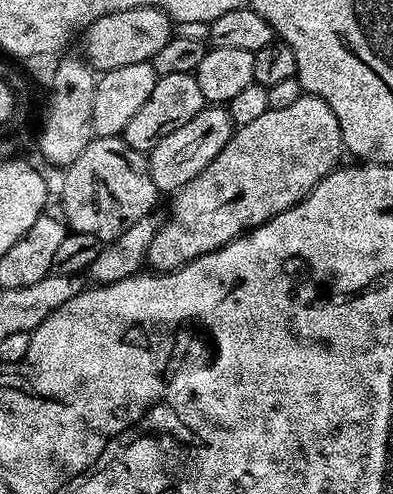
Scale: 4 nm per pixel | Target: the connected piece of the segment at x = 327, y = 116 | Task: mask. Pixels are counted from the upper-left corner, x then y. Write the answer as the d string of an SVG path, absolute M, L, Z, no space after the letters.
M301 93L294 105L286 109L269 109L262 113L262 117L250 121L250 125L236 127L218 157L214 157L206 169L199 171L185 187L171 196L172 208L168 211L168 220L157 226L154 241L150 241L147 266L152 266L149 268L157 272L173 271L175 267L218 250L244 232L301 203L320 184L321 179L336 170L341 162L340 151L342 155L338 117L334 117L330 105L326 105L326 101L317 95Z

